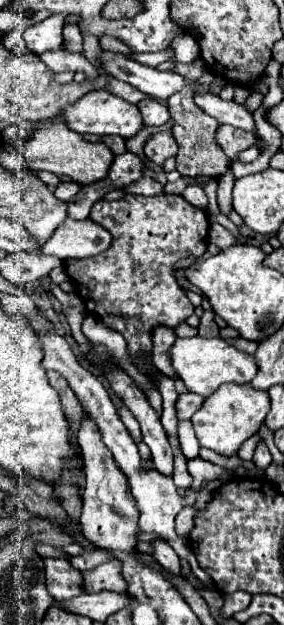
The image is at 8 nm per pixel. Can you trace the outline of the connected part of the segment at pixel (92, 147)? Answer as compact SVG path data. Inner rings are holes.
M64 123L40 125L30 135L28 141L18 143L18 149L32 171L46 169L56 175L68 175L72 181L82 183L82 185L96 183L96 181L102 181L104 177L108 177L108 169L114 159L114 153L104 143L84 141L76 131L68 129Z

